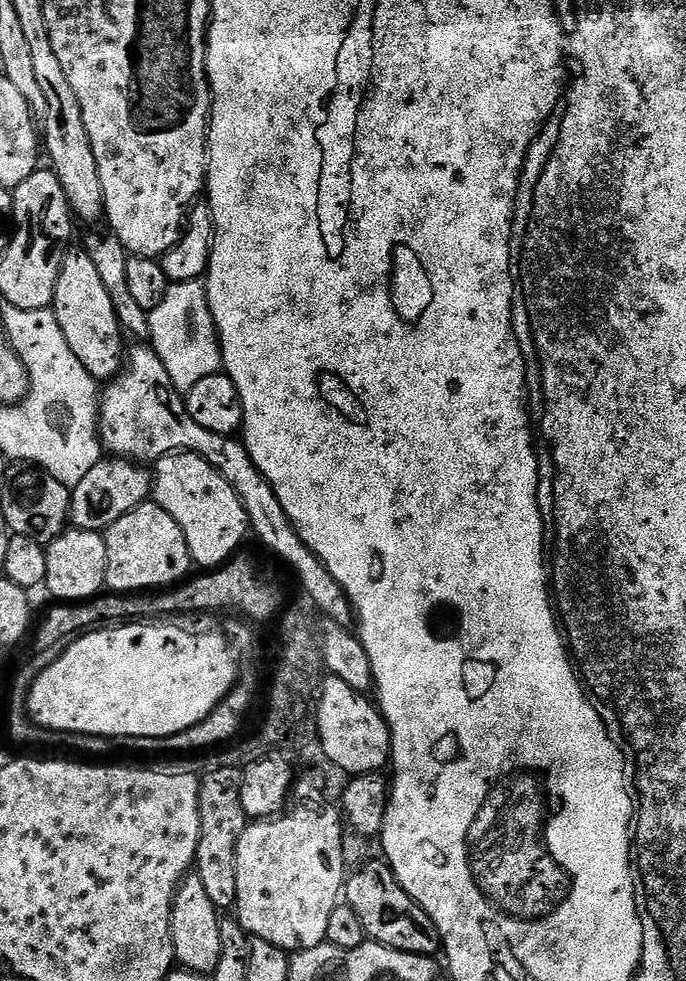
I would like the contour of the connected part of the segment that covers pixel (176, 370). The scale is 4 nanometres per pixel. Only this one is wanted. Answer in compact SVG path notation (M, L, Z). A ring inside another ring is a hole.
M203 279L169 283L166 298L148 313L148 335L152 351L166 366L170 382L181 394L187 394L202 378L221 371L220 338L216 335L216 323L208 305L208 286Z

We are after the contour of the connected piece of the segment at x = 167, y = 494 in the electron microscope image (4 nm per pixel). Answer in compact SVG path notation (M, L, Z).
M173 452L155 461L151 499L182 526L186 546L201 569L215 570L227 564L237 555L236 547L244 535L249 535L248 515L238 494L234 494L234 486L210 462L193 452Z

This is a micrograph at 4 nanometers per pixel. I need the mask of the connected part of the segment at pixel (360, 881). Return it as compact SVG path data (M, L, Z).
M369 859L353 872L356 873L347 877L342 896L358 916L369 941L415 956L435 957L441 951L442 941L434 922L426 910L422 910L422 906L418 906L418 902L414 902L406 890L402 890L398 878L383 859Z

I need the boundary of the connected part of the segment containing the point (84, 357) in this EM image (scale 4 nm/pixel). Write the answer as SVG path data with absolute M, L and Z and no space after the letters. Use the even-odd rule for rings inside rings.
M69 250L64 255L51 310L58 318L58 326L62 326L62 334L66 334L66 342L70 342L70 350L74 350L78 362L86 366L97 382L108 382L120 375L126 364L126 336L118 322L118 314L114 314L110 293L87 250Z

